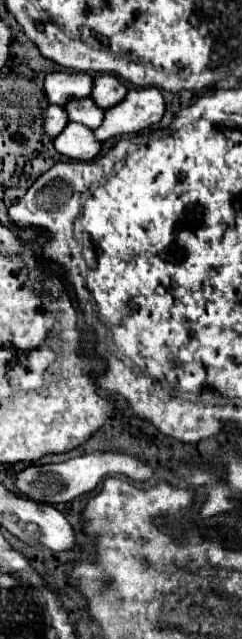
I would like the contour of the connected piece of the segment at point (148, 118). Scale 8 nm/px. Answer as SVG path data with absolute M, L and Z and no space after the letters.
M131 88L123 102L105 110L103 124L95 130L99 142L139 132L161 120L165 112L165 100L157 88Z

